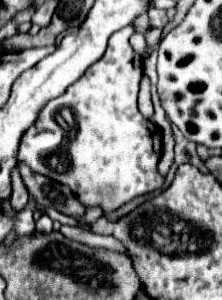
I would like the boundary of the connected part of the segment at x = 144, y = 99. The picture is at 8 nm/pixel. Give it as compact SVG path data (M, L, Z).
M143 75L141 79L141 91L139 91L139 111L151 119L153 117L153 103L151 103L151 79Z

